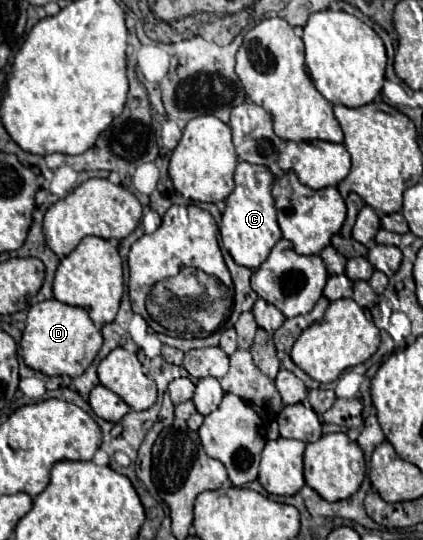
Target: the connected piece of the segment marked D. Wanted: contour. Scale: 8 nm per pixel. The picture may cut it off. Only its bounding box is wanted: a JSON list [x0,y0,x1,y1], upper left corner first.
[21,298,103,376]

